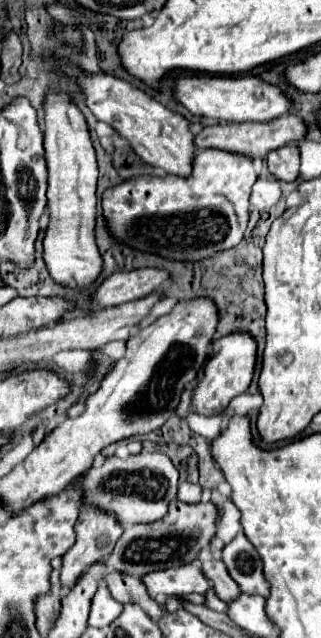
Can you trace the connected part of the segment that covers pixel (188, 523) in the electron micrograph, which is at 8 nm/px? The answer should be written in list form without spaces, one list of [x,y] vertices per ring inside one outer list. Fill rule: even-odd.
[[[172,500],[170,510],[162,520],[150,524],[136,524],[124,530],[112,554],[106,558],[106,568],[108,572],[118,570],[132,576],[144,576],[154,570],[192,564],[198,560],[198,552],[206,548],[210,540],[216,536],[218,520],[220,520],[220,512],[212,502],[186,504],[180,500]]]

